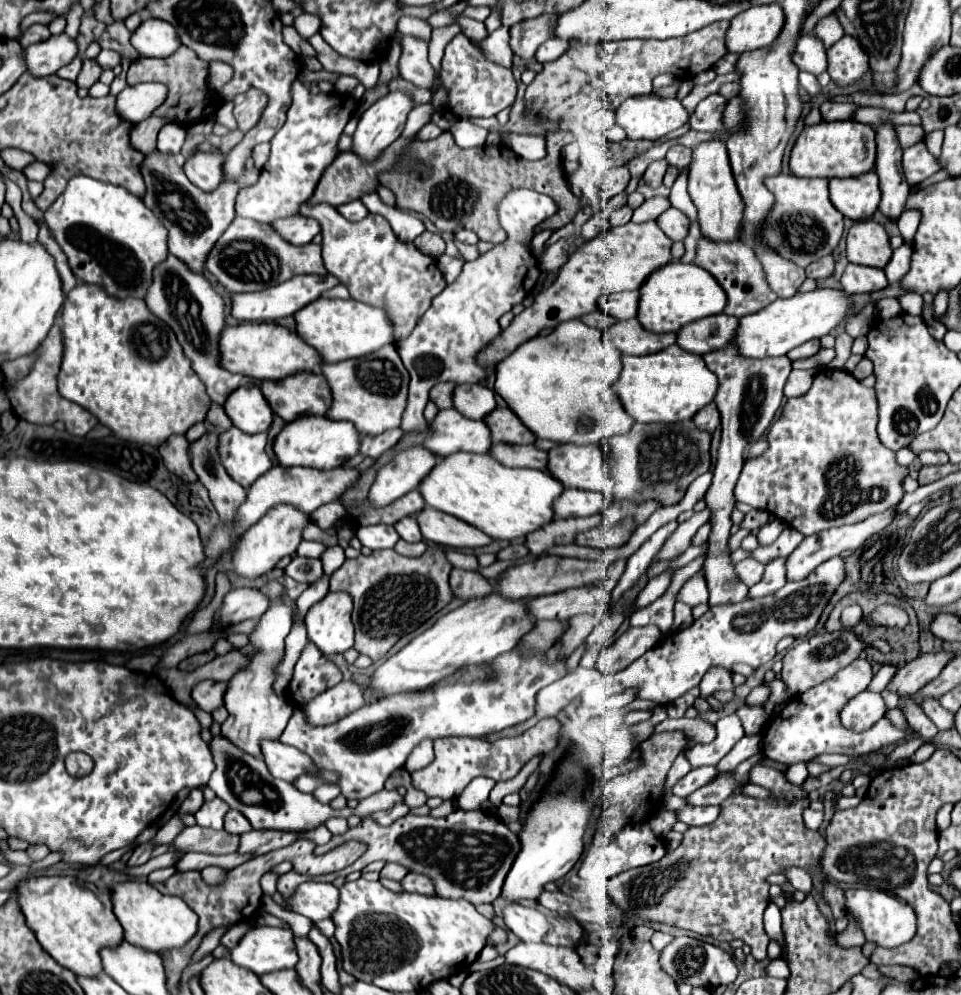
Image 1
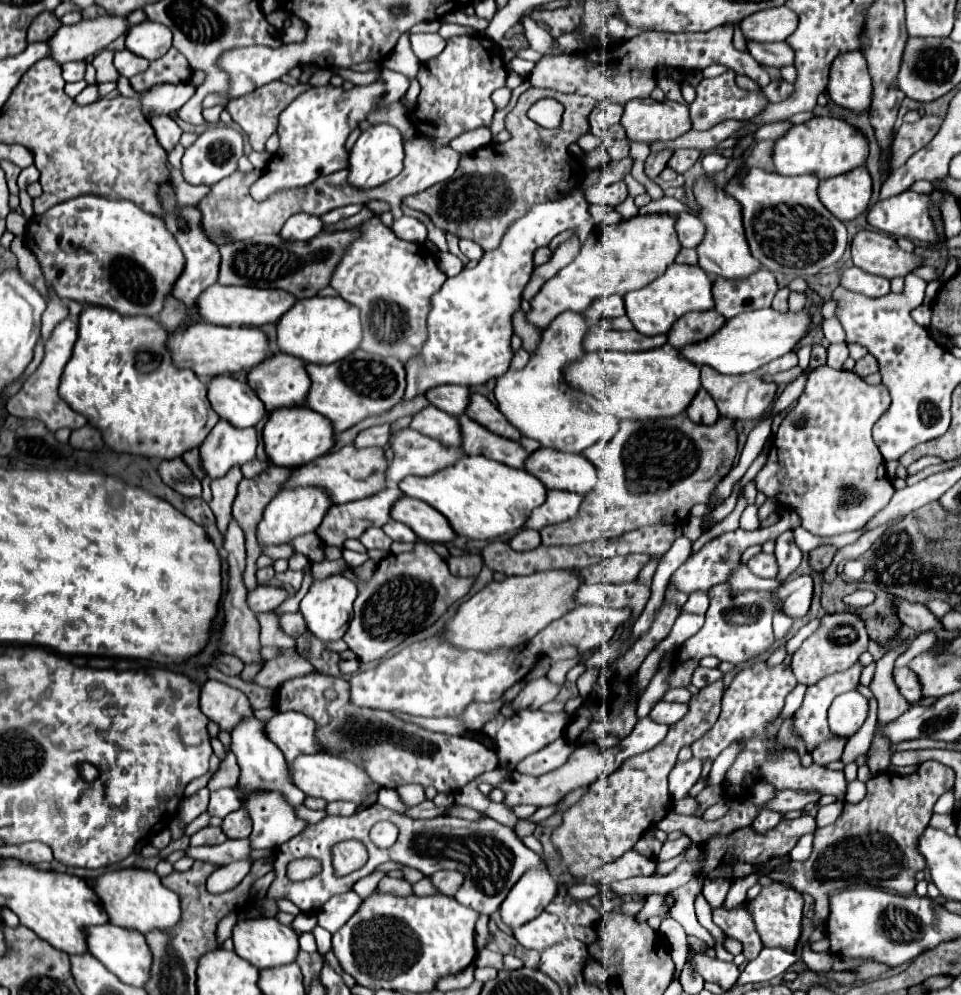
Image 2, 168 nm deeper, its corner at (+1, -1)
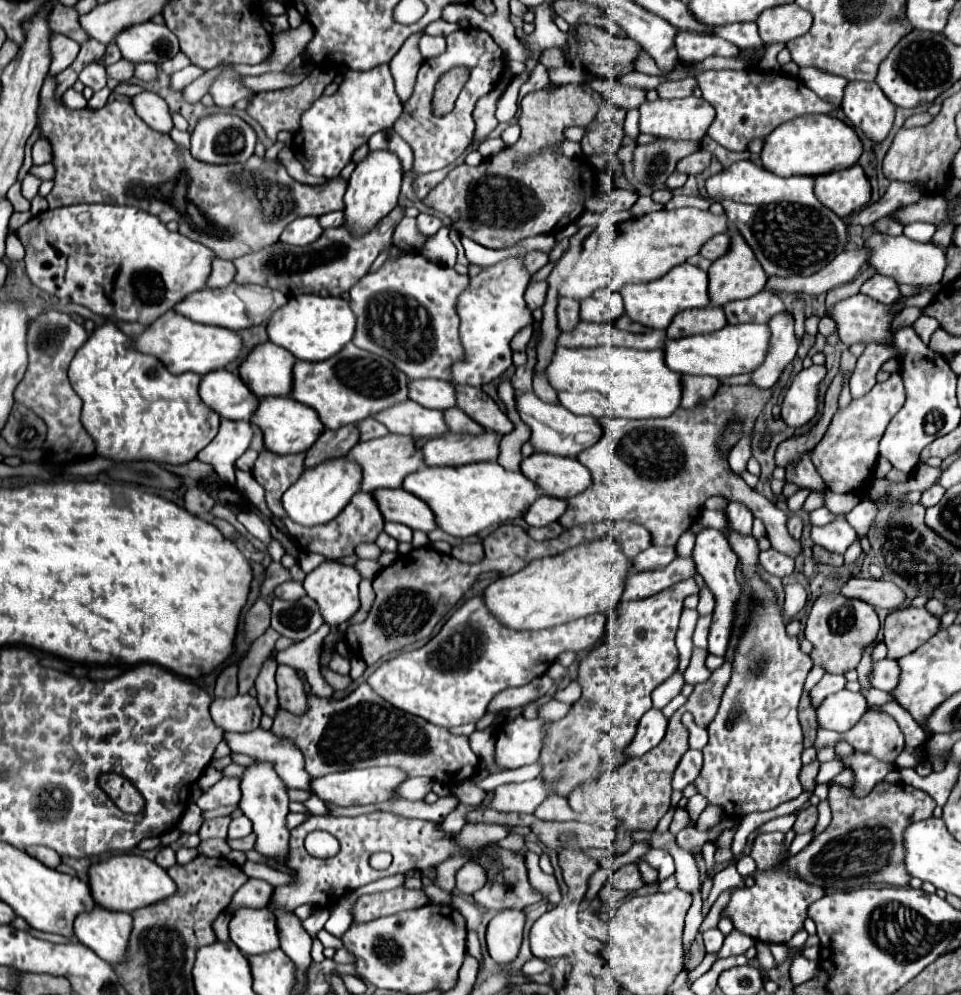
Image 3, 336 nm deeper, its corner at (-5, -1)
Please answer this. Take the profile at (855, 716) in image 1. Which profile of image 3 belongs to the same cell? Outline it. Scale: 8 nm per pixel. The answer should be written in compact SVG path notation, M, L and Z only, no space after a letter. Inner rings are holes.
M840 691L836 695L830 695L828 701L824 701L818 709L818 725L822 729L838 731L844 733L852 729L860 717L866 713L868 703L862 693L852 693L852 691Z

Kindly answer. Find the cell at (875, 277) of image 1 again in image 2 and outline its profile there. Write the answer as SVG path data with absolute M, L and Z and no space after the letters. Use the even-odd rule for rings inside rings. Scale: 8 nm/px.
M858 267L844 269L842 285L850 291L856 291L856 293L862 293L868 297L882 297L882 295L890 293L890 281L886 281L884 277L872 275L872 273L864 273Z

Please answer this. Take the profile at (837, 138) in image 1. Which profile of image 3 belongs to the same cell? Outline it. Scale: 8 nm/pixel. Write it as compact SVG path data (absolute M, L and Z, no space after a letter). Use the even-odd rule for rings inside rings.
M804 115L796 117L780 127L776 127L764 141L764 149L760 153L762 167L780 175L824 175L832 171L842 171L860 159L864 147L856 131L844 121L830 115Z

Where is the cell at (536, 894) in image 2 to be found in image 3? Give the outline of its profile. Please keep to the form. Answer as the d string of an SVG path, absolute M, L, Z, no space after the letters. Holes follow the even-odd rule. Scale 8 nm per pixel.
M504 909L488 923L486 943L496 963L508 965L518 957L524 935L524 923L526 923L524 909Z

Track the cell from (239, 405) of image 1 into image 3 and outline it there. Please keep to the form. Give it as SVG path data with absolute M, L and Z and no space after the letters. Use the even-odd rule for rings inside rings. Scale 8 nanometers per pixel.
M226 369L202 377L200 397L220 417L232 421L250 421L258 407L256 395L242 383L236 373Z

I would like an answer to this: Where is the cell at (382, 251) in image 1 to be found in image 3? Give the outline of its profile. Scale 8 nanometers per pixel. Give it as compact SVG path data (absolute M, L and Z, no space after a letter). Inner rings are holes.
M418 251L402 253L400 257L388 259L378 271L366 273L350 289L350 307L356 313L356 335L352 343L364 351L386 357L410 379L444 379L450 381L450 365L460 359L462 345L458 339L458 315L456 299L468 285L466 275L458 275L454 269L428 261Z

